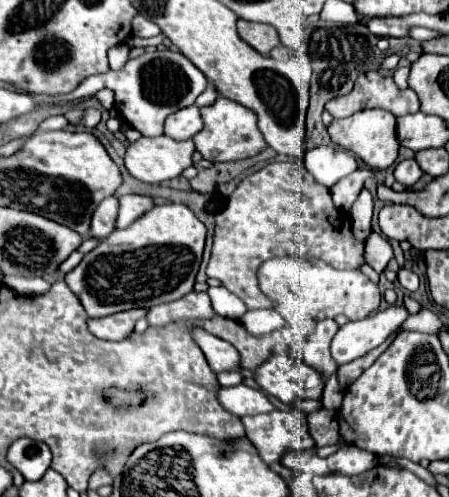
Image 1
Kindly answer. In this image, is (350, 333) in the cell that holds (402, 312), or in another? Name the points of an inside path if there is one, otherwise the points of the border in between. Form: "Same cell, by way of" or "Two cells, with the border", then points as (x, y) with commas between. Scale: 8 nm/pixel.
Same cell, by way of (368, 332)

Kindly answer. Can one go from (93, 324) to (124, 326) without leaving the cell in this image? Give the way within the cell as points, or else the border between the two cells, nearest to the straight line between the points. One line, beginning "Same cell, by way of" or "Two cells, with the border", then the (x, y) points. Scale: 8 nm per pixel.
Same cell, by way of (109, 334)

